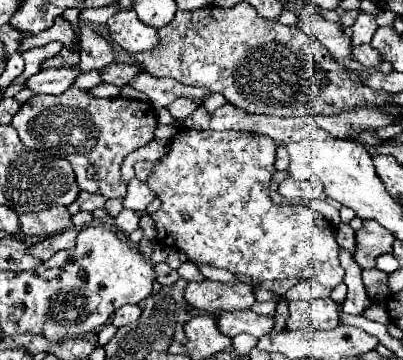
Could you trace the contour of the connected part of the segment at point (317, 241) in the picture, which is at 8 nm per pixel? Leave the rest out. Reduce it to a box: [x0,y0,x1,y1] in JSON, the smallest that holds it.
[148,129,344,289]

